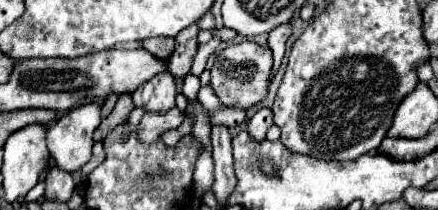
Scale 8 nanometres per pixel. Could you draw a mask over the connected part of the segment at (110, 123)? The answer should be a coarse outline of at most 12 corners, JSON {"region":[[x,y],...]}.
{"region":[[131,93],[117,97],[115,109],[101,121],[95,141],[119,125],[133,111]]}

